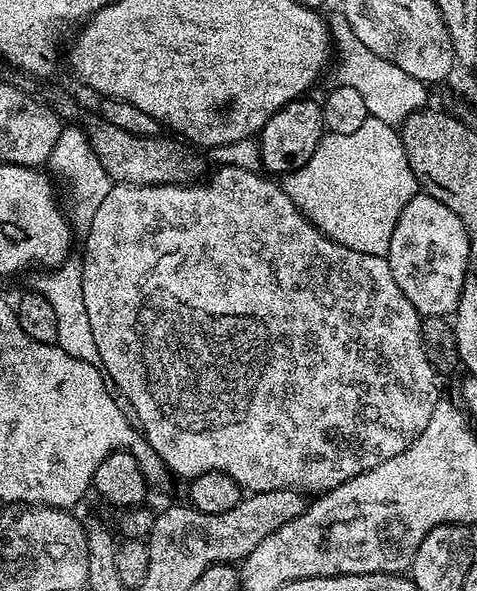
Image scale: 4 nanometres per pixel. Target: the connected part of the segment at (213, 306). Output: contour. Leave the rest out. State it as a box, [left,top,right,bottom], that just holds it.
[81,167,441,493]

